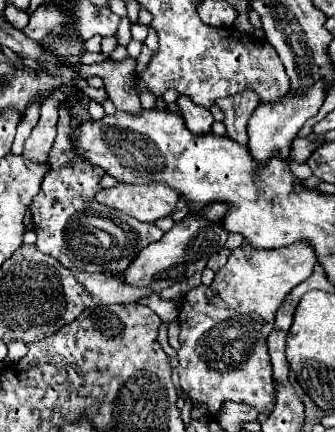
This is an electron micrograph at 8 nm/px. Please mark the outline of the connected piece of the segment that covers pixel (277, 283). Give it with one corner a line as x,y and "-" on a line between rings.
307,241
267,251
251,245
237,247
209,287
199,285
181,299
179,383
189,397
207,405
211,416
227,399
247,401
259,411
273,409
273,369
267,357
267,333
271,331
275,309
295,285
313,273
315,261
315,249

